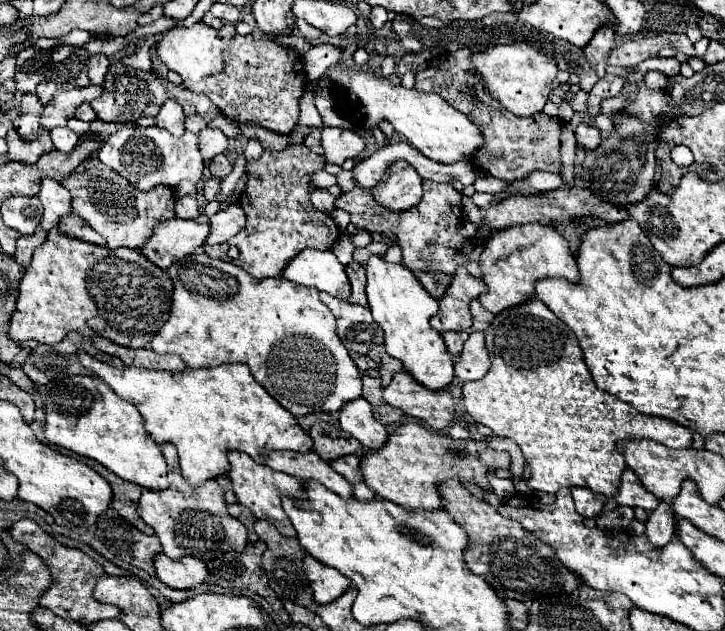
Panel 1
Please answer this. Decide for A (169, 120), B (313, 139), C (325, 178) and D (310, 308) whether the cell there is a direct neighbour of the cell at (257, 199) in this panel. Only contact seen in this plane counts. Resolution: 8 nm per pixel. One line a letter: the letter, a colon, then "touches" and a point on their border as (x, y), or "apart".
A: apart
B: touches (312, 150)
C: touches (313, 174)
D: touches (238, 266)

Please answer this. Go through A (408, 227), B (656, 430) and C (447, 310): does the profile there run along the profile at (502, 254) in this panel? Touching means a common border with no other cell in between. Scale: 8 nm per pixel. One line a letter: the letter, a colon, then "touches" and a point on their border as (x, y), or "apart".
A: touches (477, 262)
B: touches (515, 304)
C: touches (486, 288)

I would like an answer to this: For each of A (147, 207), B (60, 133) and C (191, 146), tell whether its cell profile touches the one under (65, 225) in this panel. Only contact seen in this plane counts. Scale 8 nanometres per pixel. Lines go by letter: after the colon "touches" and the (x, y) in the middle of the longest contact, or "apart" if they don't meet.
A: touches (90, 226)
B: apart
C: apart

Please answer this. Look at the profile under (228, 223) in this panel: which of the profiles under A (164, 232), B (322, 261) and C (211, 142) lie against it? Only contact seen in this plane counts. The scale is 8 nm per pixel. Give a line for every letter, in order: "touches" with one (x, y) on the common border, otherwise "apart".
A: touches (207, 235)
B: apart
C: apart

